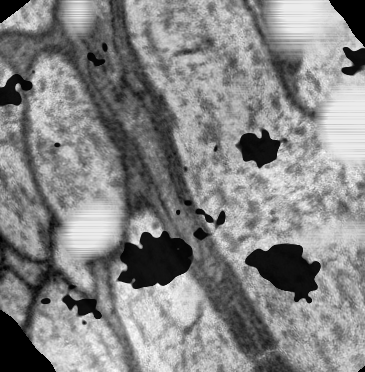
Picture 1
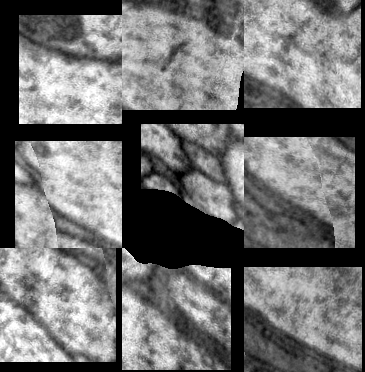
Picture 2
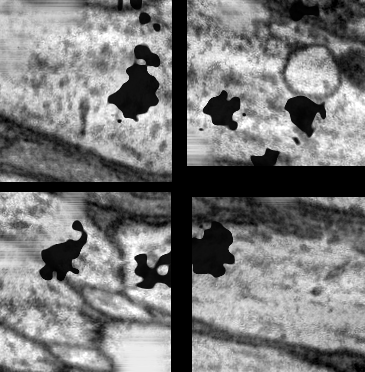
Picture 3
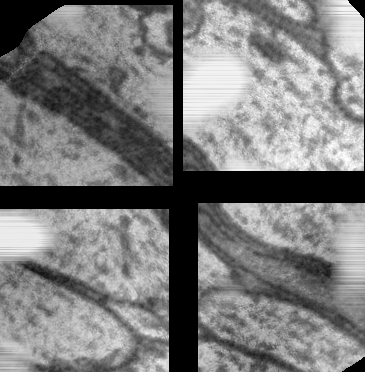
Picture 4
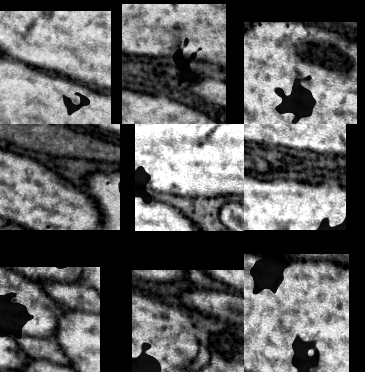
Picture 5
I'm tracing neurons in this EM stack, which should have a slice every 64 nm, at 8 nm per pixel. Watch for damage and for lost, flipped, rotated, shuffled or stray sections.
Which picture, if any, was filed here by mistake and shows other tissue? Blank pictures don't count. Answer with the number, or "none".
none

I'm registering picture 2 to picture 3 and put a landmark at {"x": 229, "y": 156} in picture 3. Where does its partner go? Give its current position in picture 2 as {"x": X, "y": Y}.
{"x": 342, "y": 355}

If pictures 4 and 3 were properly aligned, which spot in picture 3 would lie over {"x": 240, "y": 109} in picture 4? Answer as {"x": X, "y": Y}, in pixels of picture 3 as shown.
{"x": 192, "y": 86}

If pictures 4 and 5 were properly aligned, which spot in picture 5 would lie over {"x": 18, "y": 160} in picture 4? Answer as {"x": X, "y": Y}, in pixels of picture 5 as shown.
{"x": 197, "y": 138}

